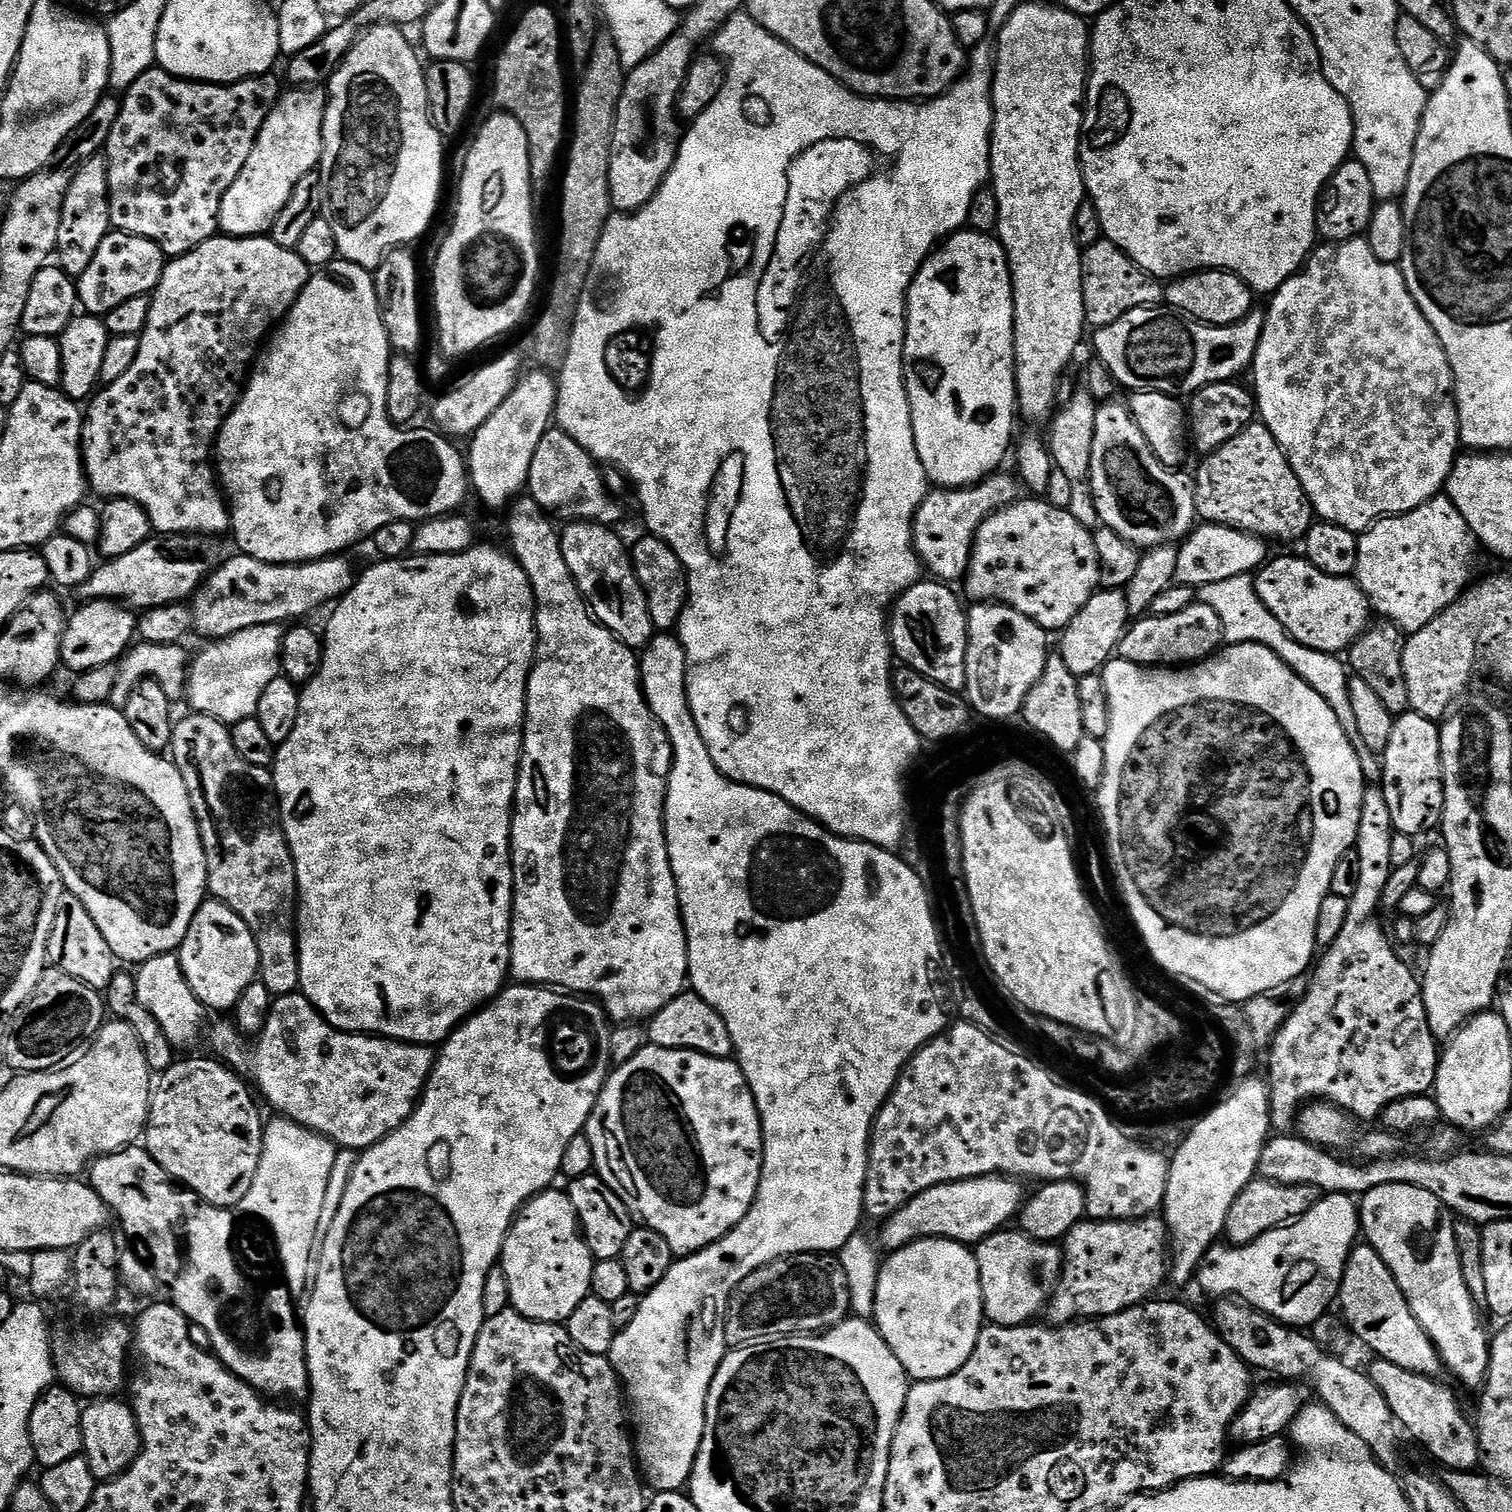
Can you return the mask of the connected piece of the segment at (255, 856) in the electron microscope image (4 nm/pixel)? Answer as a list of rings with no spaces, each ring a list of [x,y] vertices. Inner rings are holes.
[[[187,714],[175,721],[172,730],[171,759],[186,782],[192,809],[200,827],[204,853],[208,863],[208,892],[229,906],[248,923],[260,951],[258,979],[273,998],[290,996],[300,986],[300,959],[296,953],[296,863],[280,824],[278,801],[274,795],[272,773],[267,768],[250,766],[238,750],[234,750],[229,725],[213,716]]]

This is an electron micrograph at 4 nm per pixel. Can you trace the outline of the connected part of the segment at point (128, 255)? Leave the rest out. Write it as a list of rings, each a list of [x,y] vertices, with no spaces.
[[[115,230],[109,232],[108,236],[102,240],[102,246],[98,246],[98,254],[94,254],[94,262],[90,262],[90,266],[86,268],[86,274],[82,274],[75,281],[79,307],[89,316],[107,317],[108,312],[122,306],[122,302],[130,302],[130,298],[148,296],[155,292],[164,273],[165,263],[164,251],[153,240],[132,236],[128,232]]]

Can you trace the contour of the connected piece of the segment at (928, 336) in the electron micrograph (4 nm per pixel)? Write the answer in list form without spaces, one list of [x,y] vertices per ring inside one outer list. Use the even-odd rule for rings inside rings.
[[[961,230],[952,233],[933,251],[932,255],[924,261],[924,265],[916,272],[915,278],[912,280],[911,286],[908,288],[908,302],[906,305],[906,334],[904,335],[904,385],[908,391],[908,401],[910,402],[910,410],[912,411],[912,425],[914,426],[914,442],[918,446],[918,458],[922,458],[922,466],[926,470],[929,481],[936,488],[966,488],[974,484],[979,484],[981,480],[987,476],[993,475],[997,471],[996,468],[1004,460],[1004,455],[1009,455],[1010,449],[1014,444],[1014,435],[1012,436],[1012,427],[1018,421],[1018,401],[1016,398],[1016,355],[1014,354],[1014,298],[1012,297],[1012,271],[1008,265],[1008,255],[1004,253],[1004,248],[1000,245],[999,239],[995,235],[987,232],[973,232],[971,230]]]

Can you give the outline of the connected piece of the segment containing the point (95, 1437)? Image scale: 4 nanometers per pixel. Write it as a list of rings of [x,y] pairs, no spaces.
[[[116,1396],[89,1399],[80,1413],[84,1435],[82,1454],[88,1459],[97,1482],[113,1480],[122,1475],[140,1453],[140,1427],[136,1415],[132,1413],[131,1403],[127,1399],[120,1399]]]

